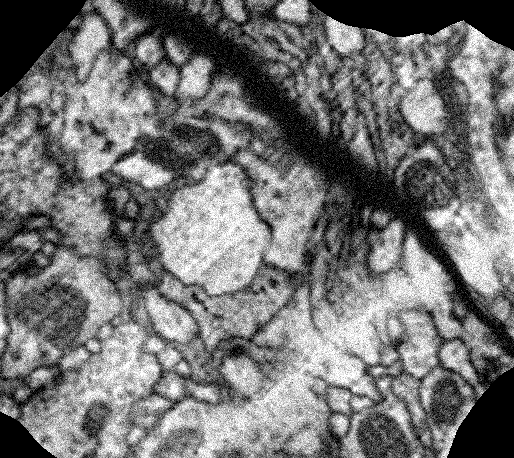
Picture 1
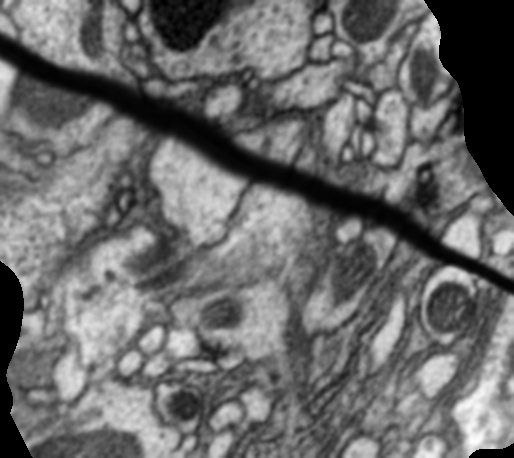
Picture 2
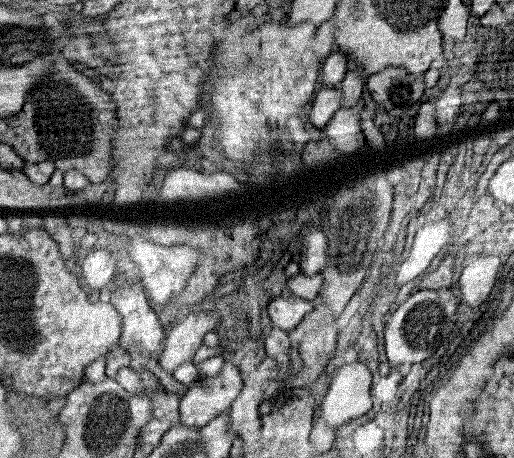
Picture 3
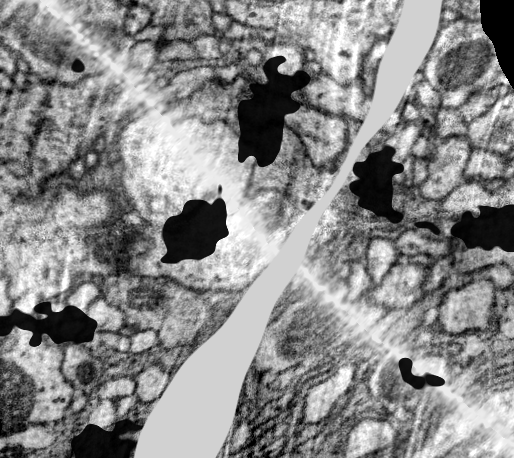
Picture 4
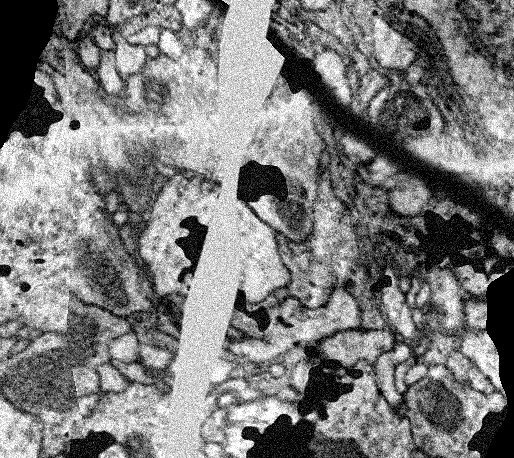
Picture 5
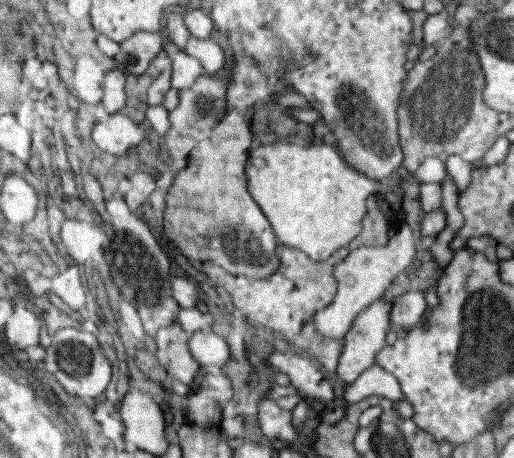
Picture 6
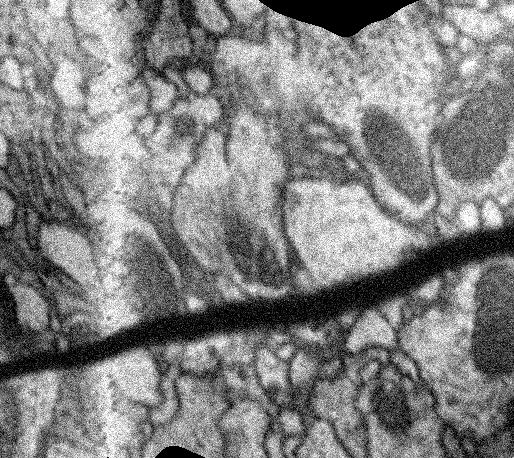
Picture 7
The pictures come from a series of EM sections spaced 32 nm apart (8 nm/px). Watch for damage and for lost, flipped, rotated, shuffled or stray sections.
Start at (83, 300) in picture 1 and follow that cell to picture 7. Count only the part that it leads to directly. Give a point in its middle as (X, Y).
(477, 151)

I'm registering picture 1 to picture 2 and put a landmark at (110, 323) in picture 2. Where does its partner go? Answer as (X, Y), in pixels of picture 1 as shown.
(117, 96)

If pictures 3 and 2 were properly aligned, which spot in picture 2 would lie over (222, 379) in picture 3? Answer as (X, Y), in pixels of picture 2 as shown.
(381, 146)

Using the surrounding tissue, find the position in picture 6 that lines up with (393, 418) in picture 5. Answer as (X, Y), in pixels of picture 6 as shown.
(417, 404)

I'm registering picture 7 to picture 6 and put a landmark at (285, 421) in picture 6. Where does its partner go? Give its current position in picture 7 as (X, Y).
(282, 375)

